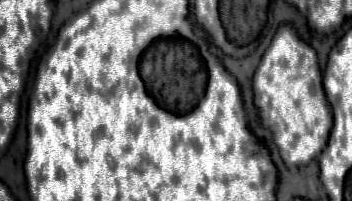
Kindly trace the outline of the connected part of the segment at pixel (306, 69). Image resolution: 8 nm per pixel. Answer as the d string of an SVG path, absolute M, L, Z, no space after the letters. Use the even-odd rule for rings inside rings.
M289 23L277 29L271 45L263 53L253 75L253 93L261 119L273 131L285 165L307 165L325 149L333 125L333 111L331 105L327 105L319 59L315 49L305 43Z

